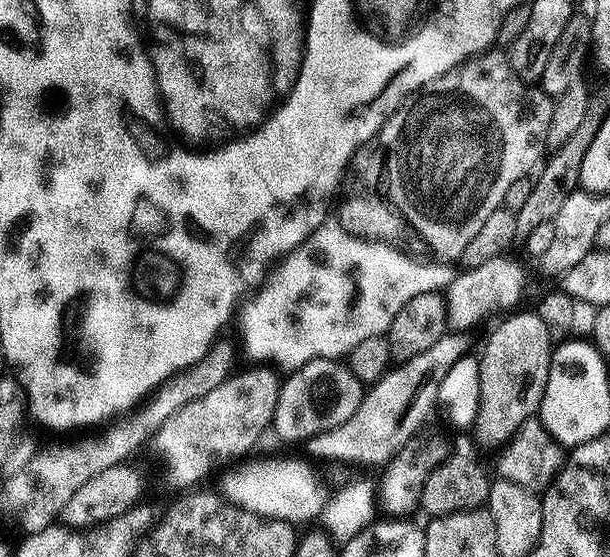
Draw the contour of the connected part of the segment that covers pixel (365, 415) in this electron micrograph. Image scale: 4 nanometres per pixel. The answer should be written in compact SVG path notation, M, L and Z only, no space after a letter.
M446 331L439 339L435 339L434 345L427 347L427 351L415 355L415 359L394 364L389 372L364 390L355 415L351 415L347 423L309 440L308 456L384 466L409 440L422 432L421 424L437 405L439 383L443 383L443 375L447 375L447 371L451 371L459 359L470 356L469 337L470 334L465 331Z

